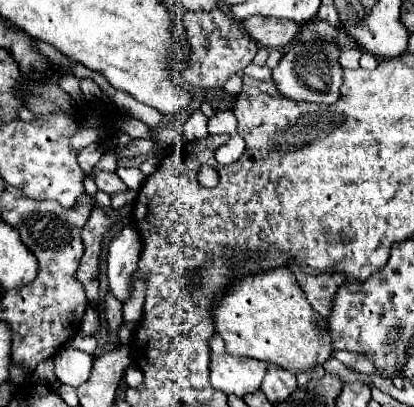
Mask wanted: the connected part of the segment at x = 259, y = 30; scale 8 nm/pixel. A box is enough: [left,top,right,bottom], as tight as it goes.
[245,18,305,48]

